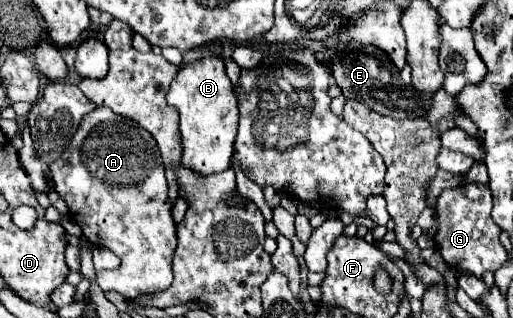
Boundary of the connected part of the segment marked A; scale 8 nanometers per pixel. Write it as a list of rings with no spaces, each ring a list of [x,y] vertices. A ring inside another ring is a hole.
[[[97,107],[83,117],[69,151],[49,165],[53,189],[69,205],[73,221],[83,229],[83,235],[95,246],[107,247],[121,259],[121,267],[111,273],[97,273],[107,283],[99,283],[103,291],[116,291],[125,299],[133,300],[153,291],[167,289],[173,281],[171,255],[177,245],[175,221],[171,217],[171,203],[167,197],[167,179],[157,161],[157,143],[149,131],[135,121],[113,113],[107,107]]]

